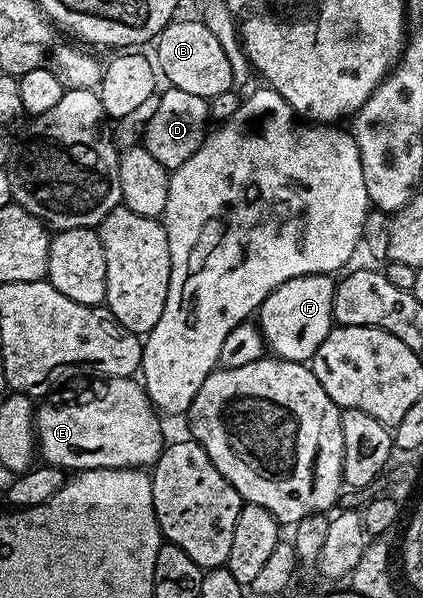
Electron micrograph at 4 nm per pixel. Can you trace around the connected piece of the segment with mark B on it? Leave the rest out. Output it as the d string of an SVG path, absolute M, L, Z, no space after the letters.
M197 19L178 20L171 20L156 38L156 46L158 45L156 65L161 76L163 73L173 88L207 99L224 95L224 91L234 89L232 66L228 64L228 55L224 55L224 47L220 47L216 35L212 35L212 31L208 31L208 27L204 27Z

